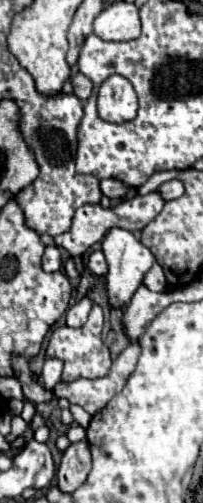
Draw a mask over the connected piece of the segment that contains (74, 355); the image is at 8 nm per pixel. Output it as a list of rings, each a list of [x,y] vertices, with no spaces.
[[[97,304],[91,308],[89,318],[81,328],[73,330],[69,326],[61,326],[53,330],[49,346],[47,346],[47,358],[63,360],[65,364],[63,376],[61,376],[63,382],[71,382],[75,378],[99,378],[107,374],[111,366],[111,356],[109,356],[109,350],[101,342],[101,330],[103,330],[103,312]]]

